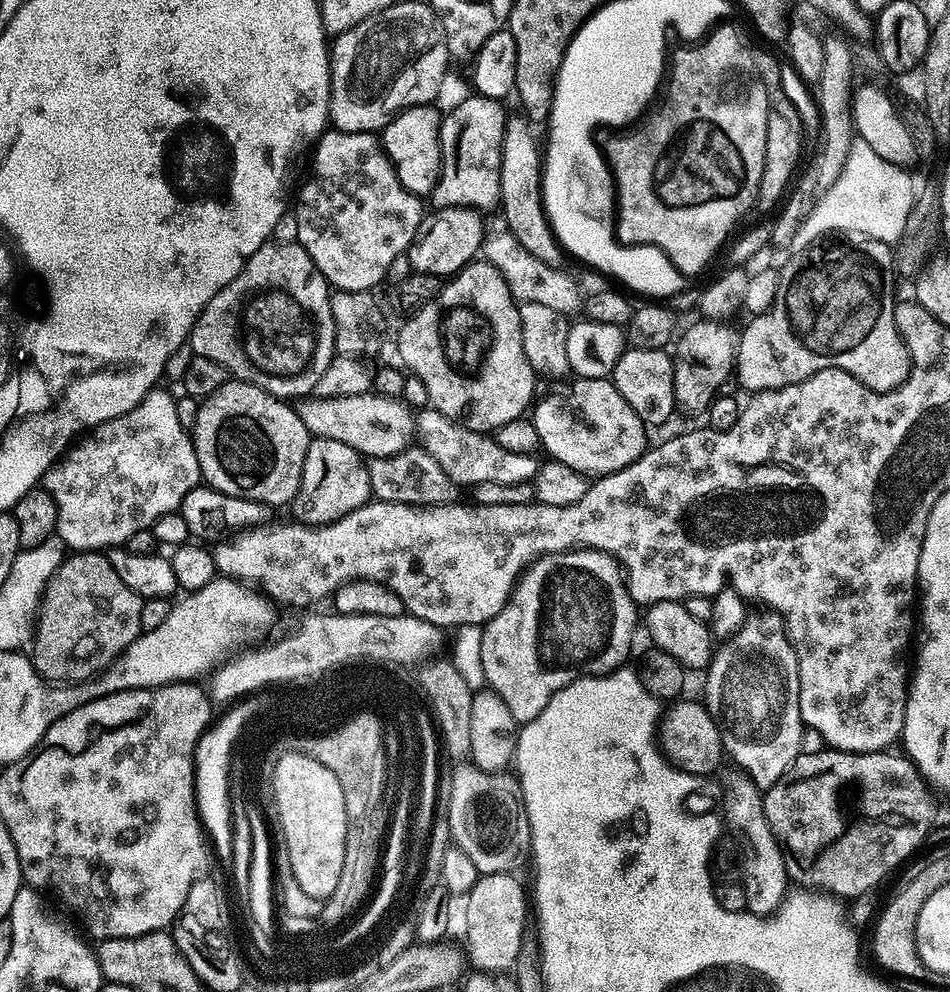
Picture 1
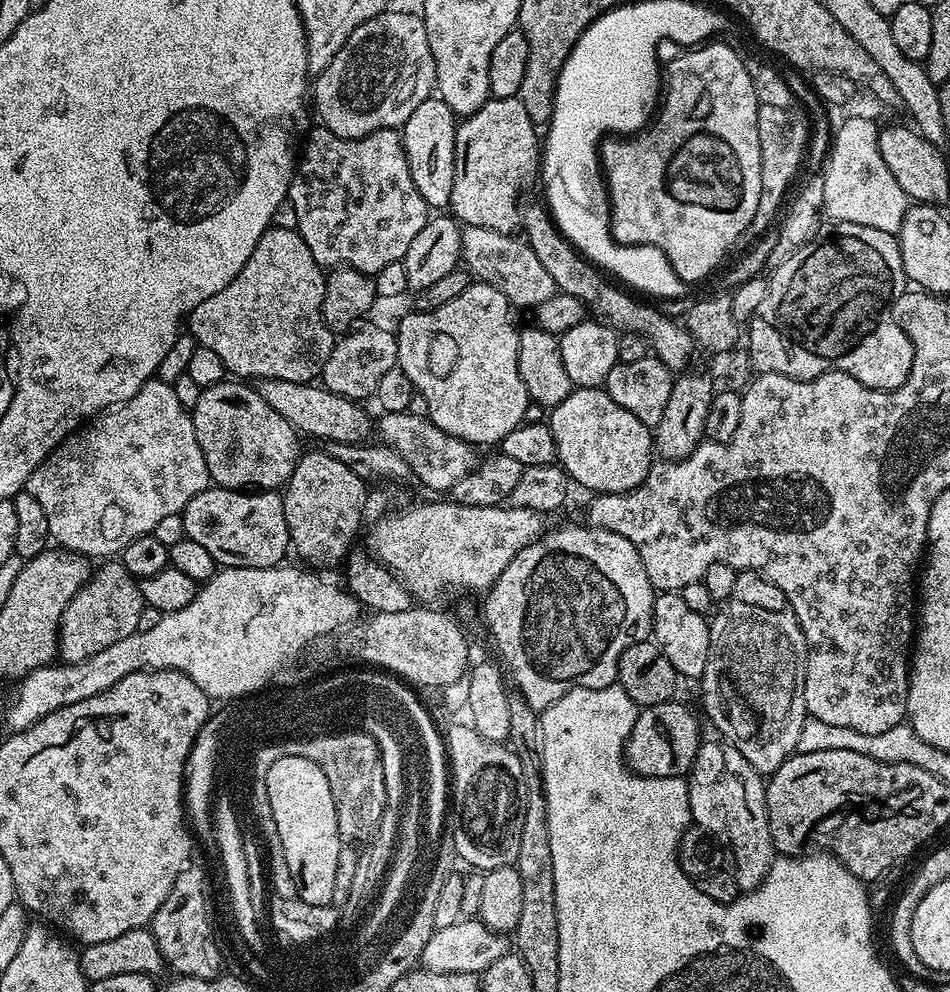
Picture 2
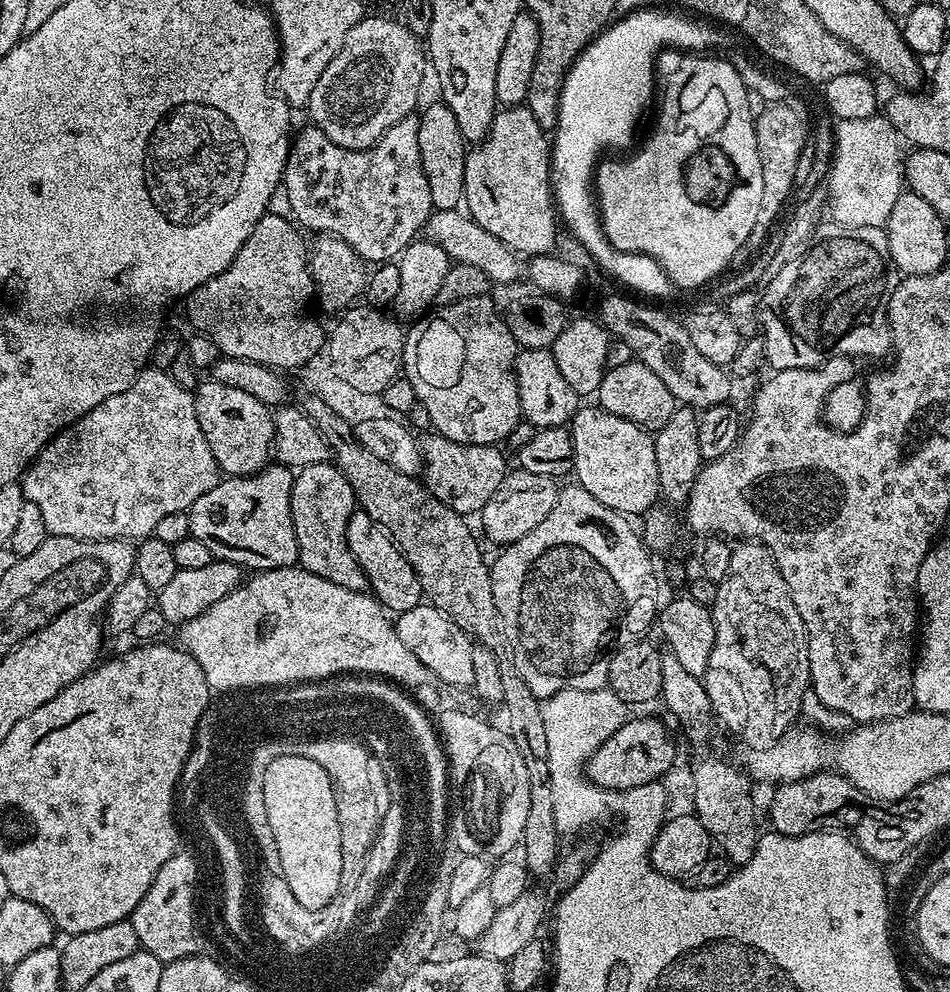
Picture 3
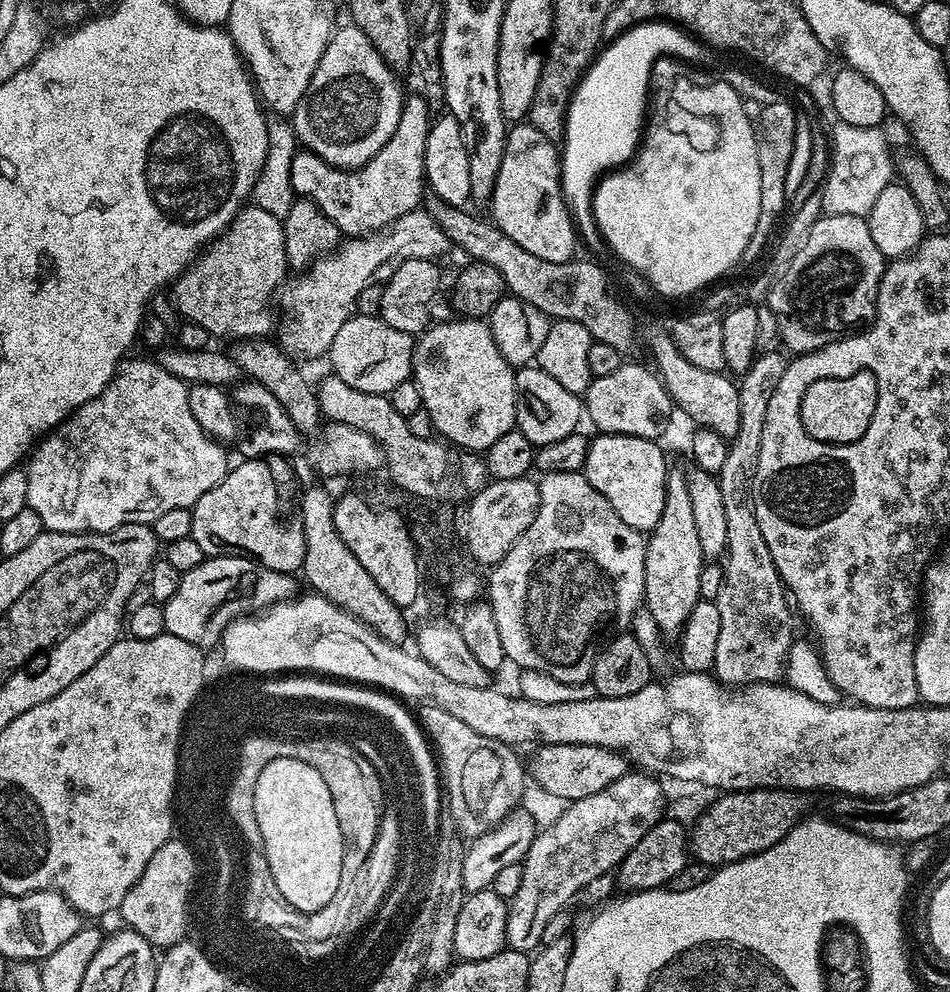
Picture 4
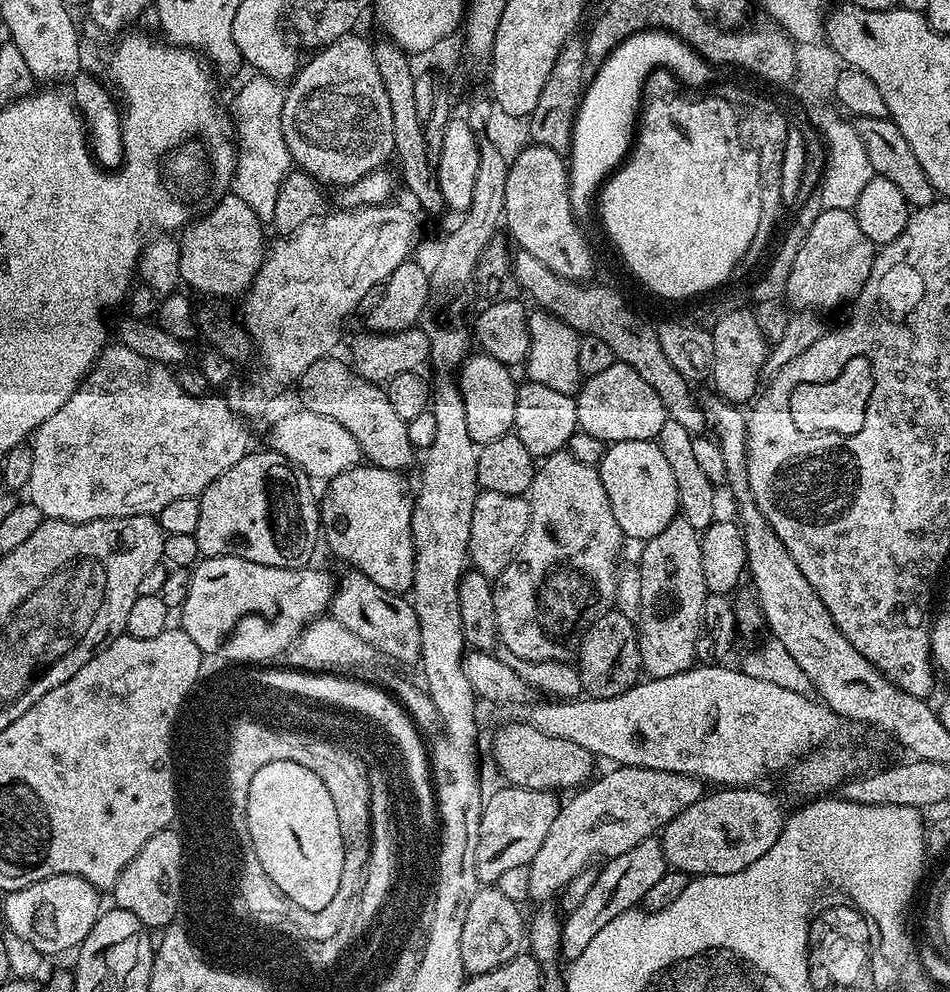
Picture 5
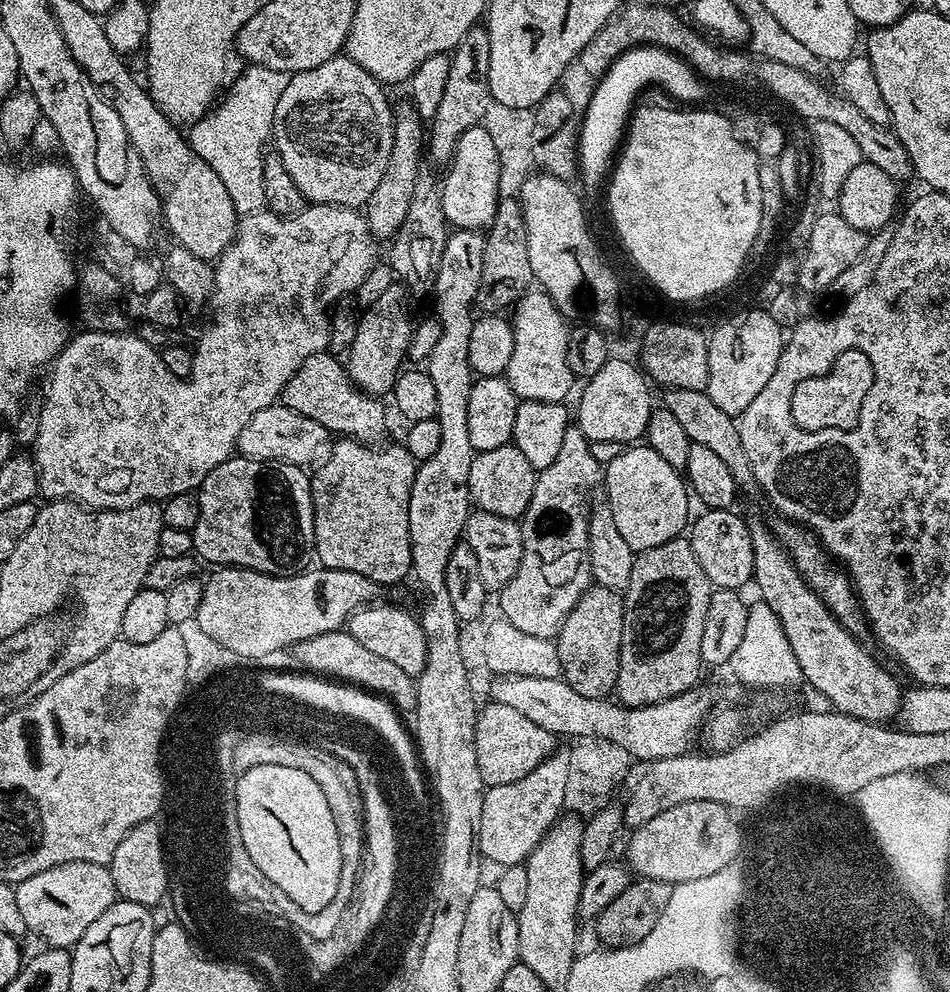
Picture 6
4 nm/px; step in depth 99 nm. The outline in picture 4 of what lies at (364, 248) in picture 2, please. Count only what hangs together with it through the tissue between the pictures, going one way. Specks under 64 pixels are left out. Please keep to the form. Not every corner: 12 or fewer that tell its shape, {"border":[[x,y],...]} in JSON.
{"border":[[405,95],[390,142],[360,168],[296,151],[293,193],[345,237],[425,199],[433,113]]}

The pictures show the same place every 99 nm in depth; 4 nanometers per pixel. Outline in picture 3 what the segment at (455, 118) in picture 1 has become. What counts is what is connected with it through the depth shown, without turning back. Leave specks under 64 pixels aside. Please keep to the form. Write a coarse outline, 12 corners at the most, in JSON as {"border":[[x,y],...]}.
{"border":[[501,107],[463,207],[513,252],[556,244],[550,136]]}

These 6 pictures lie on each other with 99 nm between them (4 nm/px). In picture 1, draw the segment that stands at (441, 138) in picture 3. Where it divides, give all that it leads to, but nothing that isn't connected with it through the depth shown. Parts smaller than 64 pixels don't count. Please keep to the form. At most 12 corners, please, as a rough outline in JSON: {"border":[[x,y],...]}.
{"border":[[405,108],[382,129],[406,190],[440,181],[441,109]]}

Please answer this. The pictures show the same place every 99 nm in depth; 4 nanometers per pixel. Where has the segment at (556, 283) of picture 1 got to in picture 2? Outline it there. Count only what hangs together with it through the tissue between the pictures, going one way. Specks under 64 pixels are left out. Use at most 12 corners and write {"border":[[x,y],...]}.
{"border":[[482,226],[460,233],[462,264],[535,310],[558,289],[523,239]]}

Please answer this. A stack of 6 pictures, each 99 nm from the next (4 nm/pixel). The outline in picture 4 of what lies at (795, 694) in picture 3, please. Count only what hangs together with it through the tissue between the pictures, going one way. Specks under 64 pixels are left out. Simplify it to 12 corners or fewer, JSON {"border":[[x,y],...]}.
{"border":[[761,352],[739,377],[738,434],[715,473],[728,551],[713,673],[777,683],[790,596],[752,505],[766,406],[786,374]]}

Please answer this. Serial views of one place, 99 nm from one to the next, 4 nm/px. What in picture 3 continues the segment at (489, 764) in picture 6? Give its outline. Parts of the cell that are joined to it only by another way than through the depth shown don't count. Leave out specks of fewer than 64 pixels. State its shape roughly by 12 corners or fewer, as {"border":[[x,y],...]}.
{"border":[[629,719],[594,750],[591,784],[625,792],[663,781],[676,744]]}

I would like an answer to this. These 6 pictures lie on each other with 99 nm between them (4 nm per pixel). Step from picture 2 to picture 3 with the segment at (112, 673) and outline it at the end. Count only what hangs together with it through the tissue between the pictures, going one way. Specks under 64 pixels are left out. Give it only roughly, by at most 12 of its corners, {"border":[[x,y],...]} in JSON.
{"border":[[299,566],[179,625],[209,689],[432,672],[384,605]]}

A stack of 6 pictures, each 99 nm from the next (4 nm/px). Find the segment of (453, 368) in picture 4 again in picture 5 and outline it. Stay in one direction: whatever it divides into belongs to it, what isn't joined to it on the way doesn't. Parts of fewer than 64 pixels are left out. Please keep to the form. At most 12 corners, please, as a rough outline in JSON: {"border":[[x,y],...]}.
{"border":[[469,355],[458,372],[478,446],[512,432],[517,381],[507,364]]}

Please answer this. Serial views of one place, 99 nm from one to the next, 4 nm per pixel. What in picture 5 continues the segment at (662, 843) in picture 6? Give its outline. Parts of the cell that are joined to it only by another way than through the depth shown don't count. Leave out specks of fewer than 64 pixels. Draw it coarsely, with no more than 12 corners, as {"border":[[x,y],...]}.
{"border":[[756,786],[701,795],[662,830],[689,877],[746,870],[783,831]]}

